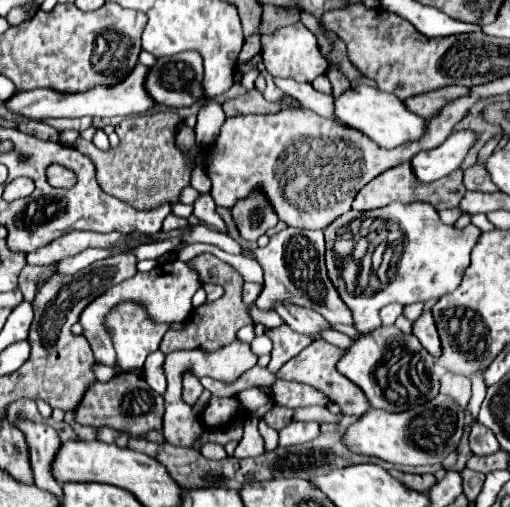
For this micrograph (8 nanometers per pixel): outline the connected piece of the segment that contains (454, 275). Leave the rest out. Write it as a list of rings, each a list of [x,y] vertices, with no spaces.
[[[396,202],[396,204],[386,206],[382,212],[376,212],[376,216],[388,216],[388,214],[398,220],[400,230],[404,232],[404,252],[402,252],[402,258],[398,262],[398,268],[396,268],[392,280],[380,292],[372,294],[372,298],[352,298],[352,294],[346,290],[344,280],[340,278],[340,272],[336,266],[336,254],[333,250],[338,236],[337,232],[341,232],[342,227],[347,226],[351,221],[360,219],[361,212],[351,209],[334,220],[324,231],[325,263],[328,276],[330,276],[332,284],[336,286],[336,290],[340,292],[342,300],[350,306],[350,310],[356,318],[356,328],[360,332],[370,332],[370,330],[374,332],[376,328],[380,328],[382,326],[380,310],[392,302],[402,302],[404,306],[408,306],[414,302],[428,302],[432,298],[442,298],[444,294],[450,294],[452,290],[456,290],[456,286],[460,284],[460,280],[464,276],[464,270],[470,264],[470,252],[482,234],[480,228],[476,228],[472,224],[466,226],[464,230],[446,226],[438,218],[438,212],[434,210],[434,206],[430,206],[426,202],[412,202],[412,204]]]

